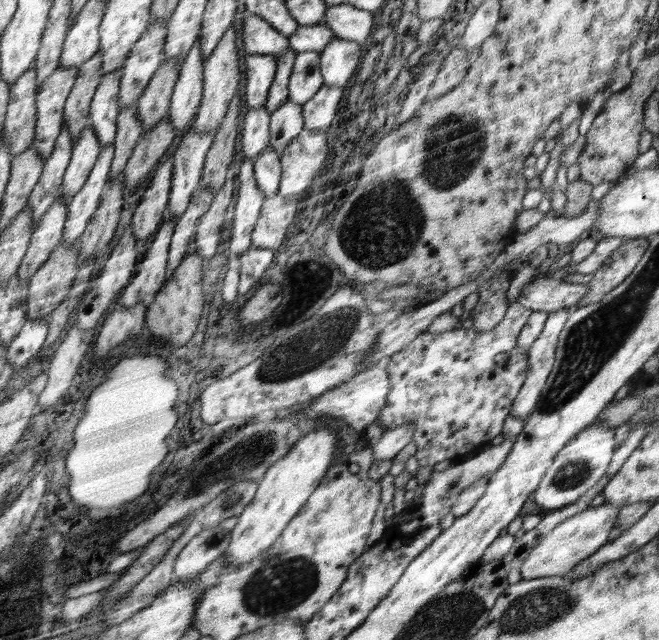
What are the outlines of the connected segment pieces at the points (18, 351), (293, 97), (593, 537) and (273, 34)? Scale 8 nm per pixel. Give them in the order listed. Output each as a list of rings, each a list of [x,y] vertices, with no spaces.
[[[48,317],[45,320],[28,318],[19,333],[7,348],[6,357],[10,359],[17,374],[28,364],[28,360],[43,348],[49,333]]]
[[[316,51],[295,53],[295,62],[288,83],[289,100],[302,106],[323,84],[322,55]]]
[[[604,502],[596,507],[588,507],[574,516],[561,522],[551,532],[548,532],[540,543],[530,551],[526,560],[520,566],[520,574],[524,580],[563,576],[581,560],[594,554],[598,548],[609,542],[608,535],[615,528],[620,507]]]
[[[250,11],[243,12],[242,42],[244,50],[252,54],[276,55],[290,49],[287,35],[280,34],[269,22]]]

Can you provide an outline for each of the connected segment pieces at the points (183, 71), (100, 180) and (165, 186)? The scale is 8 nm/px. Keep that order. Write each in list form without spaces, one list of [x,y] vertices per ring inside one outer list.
[[[198,38],[180,67],[179,80],[171,96],[169,118],[176,134],[194,125],[196,112],[202,104],[203,78],[204,56]]]
[[[113,142],[102,147],[84,186],[69,202],[67,219],[61,236],[62,243],[66,243],[66,245],[77,244],[82,236],[86,225],[90,222],[90,217],[100,204],[104,187],[109,182],[109,170],[114,153]]]
[[[174,154],[160,163],[159,169],[152,177],[150,187],[144,191],[134,211],[131,229],[138,246],[142,244],[140,240],[148,240],[158,230],[158,224],[162,224],[168,192],[171,192],[170,180],[174,180],[174,166]]]

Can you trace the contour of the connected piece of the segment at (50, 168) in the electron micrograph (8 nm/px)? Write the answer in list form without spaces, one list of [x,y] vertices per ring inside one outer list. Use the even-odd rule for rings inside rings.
[[[64,123],[52,154],[45,160],[39,183],[32,189],[27,202],[34,227],[50,205],[61,196],[62,181],[71,159],[72,149],[70,133]]]

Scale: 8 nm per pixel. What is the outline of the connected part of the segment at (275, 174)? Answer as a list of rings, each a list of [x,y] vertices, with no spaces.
[[[268,144],[254,162],[255,178],[259,189],[270,198],[279,192],[281,179],[280,155]]]

